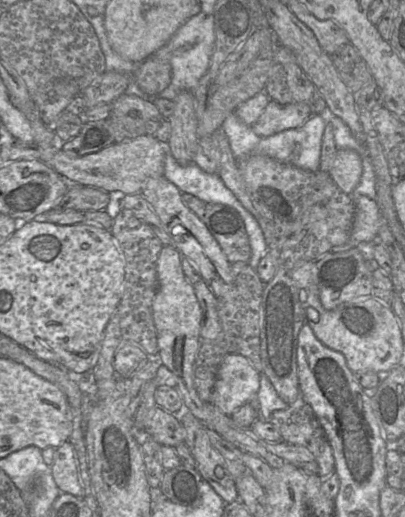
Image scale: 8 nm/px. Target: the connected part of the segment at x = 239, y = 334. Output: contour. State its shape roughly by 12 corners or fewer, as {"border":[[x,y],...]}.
{"border":[[233,263],[219,298],[193,284],[202,311],[193,371],[199,398],[213,402],[226,355],[263,374],[260,316],[265,283]]}

